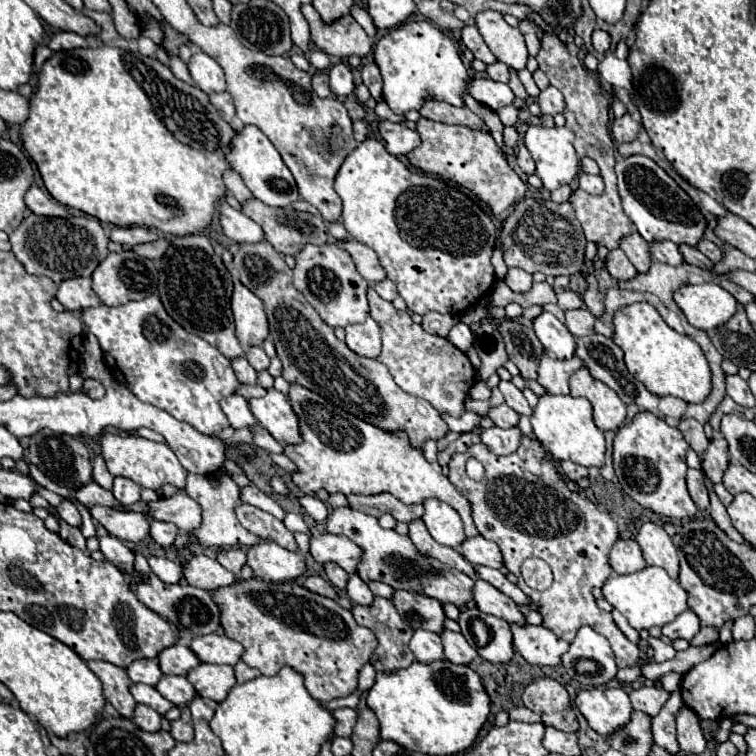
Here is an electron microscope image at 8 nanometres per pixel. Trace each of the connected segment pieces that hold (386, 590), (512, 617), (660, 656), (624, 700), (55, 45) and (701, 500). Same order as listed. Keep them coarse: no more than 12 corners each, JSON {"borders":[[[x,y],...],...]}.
{"borders":[[[369,582],[375,596],[391,598],[393,590],[385,582]],[[475,580],[473,600],[485,614],[525,624],[511,598],[485,580]],[[649,638],[653,662],[665,662],[675,650],[663,640]],[[585,688],[577,710],[599,734],[633,712],[623,688]],[[57,32],[49,48],[73,50],[87,46],[87,40],[75,32]],[[687,470],[687,488],[697,508],[709,508],[703,470]]]}

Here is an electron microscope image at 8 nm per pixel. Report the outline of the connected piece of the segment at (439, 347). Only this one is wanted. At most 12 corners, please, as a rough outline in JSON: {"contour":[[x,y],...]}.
{"contour":[[369,284],[387,366],[401,390],[461,416],[475,368]]}

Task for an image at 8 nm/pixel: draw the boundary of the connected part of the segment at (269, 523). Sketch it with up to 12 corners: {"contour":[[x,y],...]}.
{"contour":[[251,504],[235,508],[237,520],[261,540],[297,550],[281,520]]}

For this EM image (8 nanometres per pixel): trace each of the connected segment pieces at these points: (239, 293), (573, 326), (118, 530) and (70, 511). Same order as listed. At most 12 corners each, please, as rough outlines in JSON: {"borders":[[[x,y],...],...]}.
{"borders":[[[235,280],[231,310],[237,340],[261,346],[269,336],[263,302]],[[587,308],[565,312],[573,336],[593,334],[595,316]],[[95,505],[91,516],[125,542],[141,542],[149,520],[139,512]],[[63,500],[57,512],[69,526],[81,524],[81,514],[71,500]]]}

